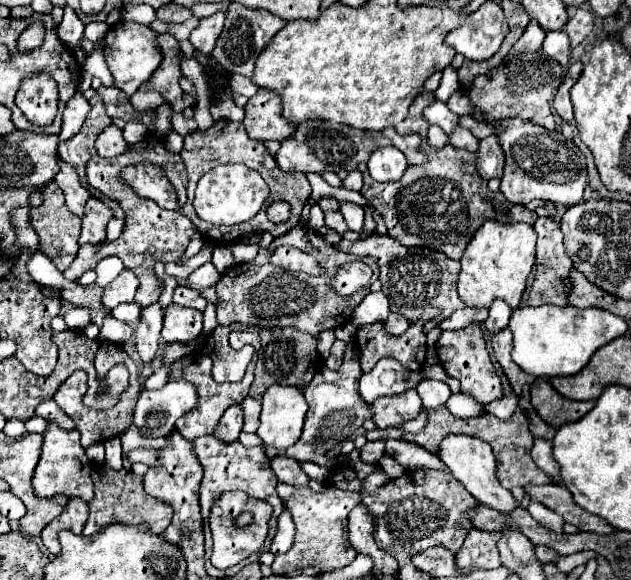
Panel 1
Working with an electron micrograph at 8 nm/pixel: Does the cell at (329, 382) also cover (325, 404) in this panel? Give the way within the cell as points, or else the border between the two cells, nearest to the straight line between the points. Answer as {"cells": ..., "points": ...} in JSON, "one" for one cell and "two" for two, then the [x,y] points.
{"cells":"one","points":[[328,394]]}

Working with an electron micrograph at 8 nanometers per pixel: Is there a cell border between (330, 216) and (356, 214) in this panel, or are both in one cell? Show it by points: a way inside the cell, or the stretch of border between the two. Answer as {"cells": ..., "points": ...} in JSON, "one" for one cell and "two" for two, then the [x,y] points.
{"cells":"two","points":[[340,211],[343,214],[343,217],[345,218],[348,230]]}

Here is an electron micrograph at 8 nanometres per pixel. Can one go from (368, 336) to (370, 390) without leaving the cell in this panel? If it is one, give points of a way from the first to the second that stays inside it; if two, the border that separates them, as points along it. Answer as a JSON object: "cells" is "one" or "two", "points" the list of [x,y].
{"cells":"two","points":[[364,373],[370,373],[375,368],[375,365],[385,357],[396,359],[408,370],[421,370]]}

